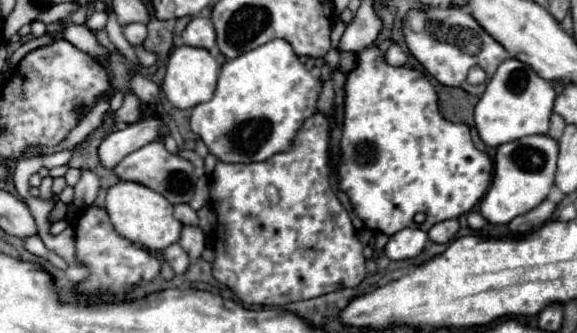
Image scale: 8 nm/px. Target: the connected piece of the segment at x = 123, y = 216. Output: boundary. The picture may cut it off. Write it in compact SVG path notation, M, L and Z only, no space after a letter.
M120 181L106 193L106 211L110 215L110 223L116 231L128 241L148 249L148 251L164 251L168 245L180 239L182 223L172 213L172 203L168 203L160 193L132 181Z

